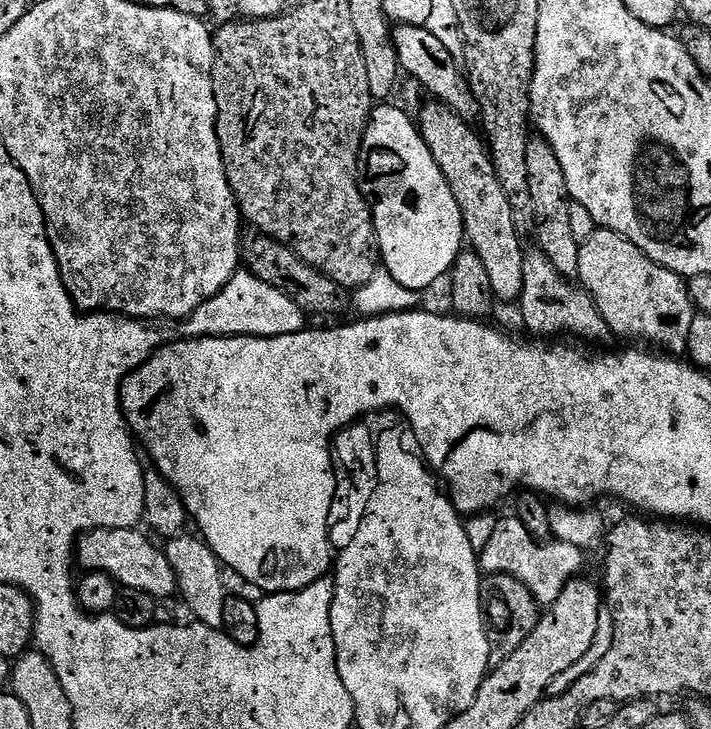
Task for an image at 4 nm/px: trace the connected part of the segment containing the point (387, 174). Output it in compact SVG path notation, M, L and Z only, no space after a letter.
M392 102L381 103L379 106L373 107L372 115L368 118L368 125L364 131L364 141L360 147L360 189L362 194L368 198L368 205L372 208L372 221L376 227L376 247L379 259L382 261L383 271L391 274L402 286L406 286L406 290L423 293L424 288L438 283L443 276L445 279L451 273L454 262L465 247L466 237L462 222L462 210L458 210L458 202L454 202L454 194L450 194L450 186L446 182L446 178L442 178L442 170L438 170L438 162L434 162L434 154L430 154L426 142L420 137L417 121L413 117L411 120L402 109L395 108L394 105L395 103Z

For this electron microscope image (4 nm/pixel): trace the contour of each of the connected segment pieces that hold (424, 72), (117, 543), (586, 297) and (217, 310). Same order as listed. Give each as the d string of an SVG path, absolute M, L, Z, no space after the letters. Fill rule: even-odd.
M405 24L393 27L392 41L394 50L398 54L401 73L405 77L413 76L426 91L429 97L435 98L439 103L445 104L454 114L458 114L463 120L475 121L479 117L478 102L470 90L462 64L457 57L442 46L439 38L434 38L426 26L406 26Z
M95 528L80 537L74 556L80 559L81 569L110 574L120 588L146 590L146 594L157 598L177 595L176 575L170 562L136 528Z
M539 250L529 251L524 258L524 285L519 298L524 328L532 331L536 338L568 338L577 336L580 340L613 339L606 318L598 310L594 298L579 283L558 274L554 262Z
M238 270L228 285L214 298L202 302L198 310L179 321L179 335L197 336L285 336L305 331L306 314L282 290L247 270Z

